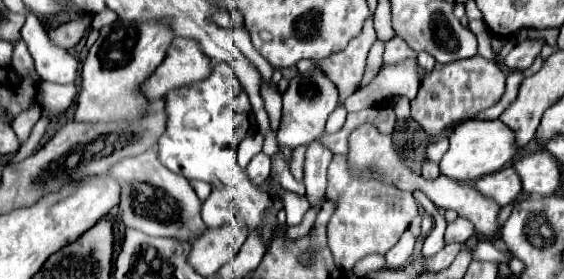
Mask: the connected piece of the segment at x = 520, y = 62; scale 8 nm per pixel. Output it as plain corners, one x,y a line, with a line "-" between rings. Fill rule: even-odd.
522,41
518,43
502,61
502,67
506,71
524,71
532,65
534,57
540,53
542,49
542,41

